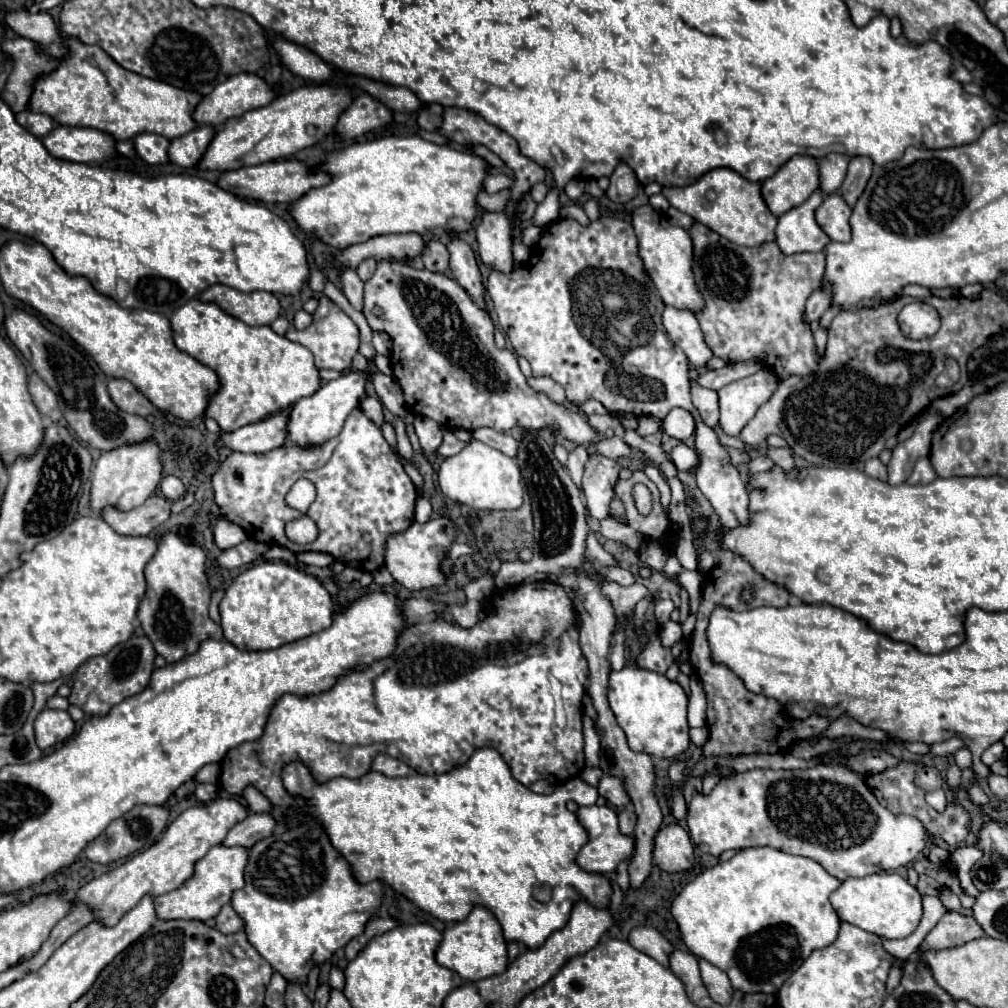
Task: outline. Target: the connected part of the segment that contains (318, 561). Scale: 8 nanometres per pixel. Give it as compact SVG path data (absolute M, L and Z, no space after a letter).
M298 553L298 559L302 563L308 563L308 565L318 565L318 567L330 567L334 563L334 557L332 555L326 555L326 553Z

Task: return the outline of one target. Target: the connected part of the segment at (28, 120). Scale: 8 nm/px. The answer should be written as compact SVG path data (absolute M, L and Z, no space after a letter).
M20 111L16 115L16 121L26 127L30 133L38 135L38 137L46 137L52 129L54 129L54 119L50 115L44 115L44 113L36 113L36 111Z

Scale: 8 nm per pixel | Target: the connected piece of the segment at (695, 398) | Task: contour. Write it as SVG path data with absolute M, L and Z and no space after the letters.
M692 383L692 403L708 427L718 427L718 393Z

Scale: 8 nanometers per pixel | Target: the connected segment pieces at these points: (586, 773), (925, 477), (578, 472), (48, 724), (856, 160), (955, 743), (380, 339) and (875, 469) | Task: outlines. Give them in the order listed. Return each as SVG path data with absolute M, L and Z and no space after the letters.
M586 767L586 769L580 773L580 777L582 777L588 785L596 787L598 781L600 781L600 777L602 777L602 771L600 771L598 767Z
M922 457L922 459L918 459L918 461L916 461L912 477L914 477L914 479L920 479L920 483L916 483L916 485L932 483L932 481L936 479L936 473L934 473L934 469L932 469L932 465L930 465L930 459L928 459L928 457Z
M582 445L572 449L568 455L568 471L578 487L581 487L582 471L584 471L586 461L588 461L588 453L586 453L586 447L582 447Z
M44 709L36 721L36 743L40 749L50 749L74 735L74 721L66 711L56 709Z
M852 157L850 159L850 165L848 165L848 173L846 173L846 179L840 187L840 195L844 197L844 201L854 207L854 203L858 201L858 197L862 195L870 175L872 175L872 169L874 169L874 161L870 157Z
M951 738L947 741L930 745L930 754L934 756L948 756L958 749L966 747L960 738Z
M374 331L372 333L372 343L381 355L388 355L390 353L390 335L386 335L384 331Z
M868 459L864 471L866 471L870 477L878 479L878 481L884 481L884 479L886 479L886 467L880 463L880 459Z

